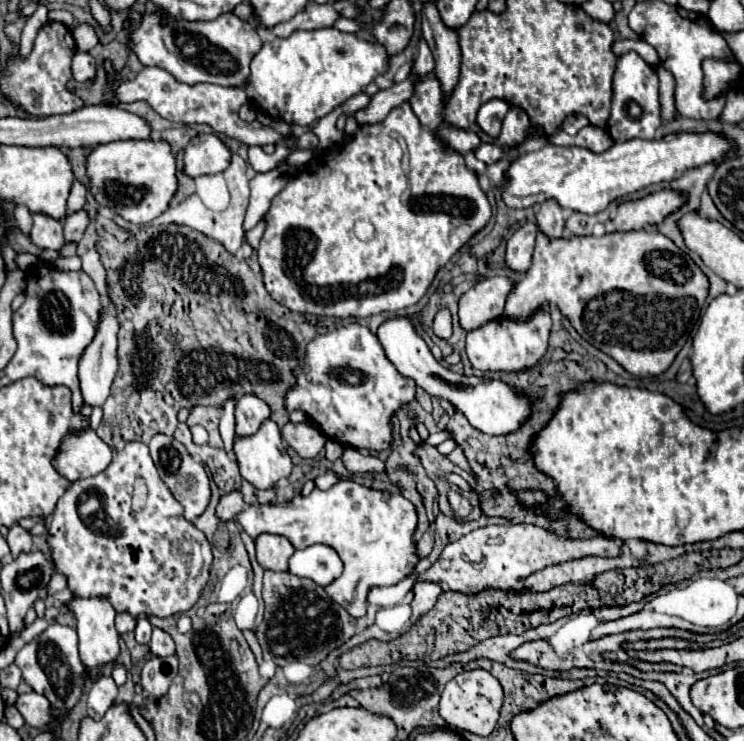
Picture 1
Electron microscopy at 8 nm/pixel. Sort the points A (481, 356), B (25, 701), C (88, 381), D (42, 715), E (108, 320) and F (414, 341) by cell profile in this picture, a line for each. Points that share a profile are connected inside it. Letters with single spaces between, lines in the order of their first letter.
A
B D
C E
F

